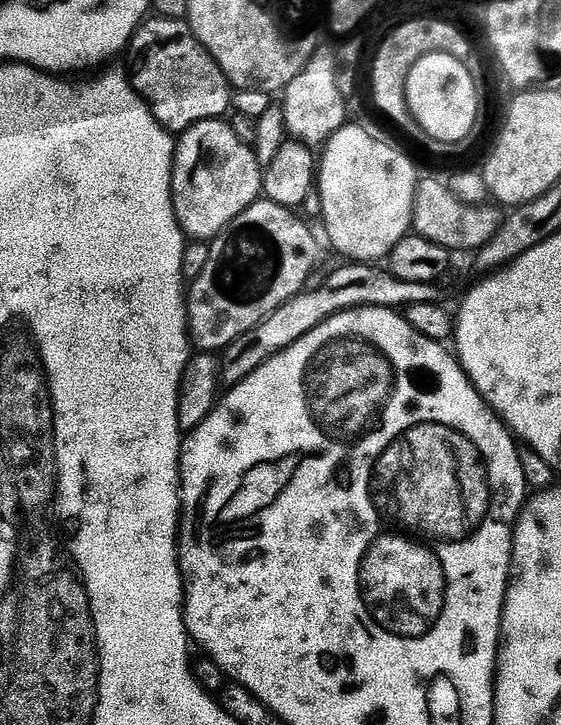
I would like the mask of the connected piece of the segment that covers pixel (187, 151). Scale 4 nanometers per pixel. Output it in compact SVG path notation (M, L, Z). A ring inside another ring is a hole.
M203 120L185 132L179 133L175 141L176 156L172 159L172 205L176 221L185 237L196 242L211 242L262 196L264 173L253 145L242 142L232 129L231 123L219 120Z

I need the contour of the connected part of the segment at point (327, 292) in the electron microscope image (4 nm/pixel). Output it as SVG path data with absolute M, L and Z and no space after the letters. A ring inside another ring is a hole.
M352 262L336 269L326 280L327 286L320 289L306 290L294 299L288 300L278 311L272 313L246 334L236 339L223 351L221 365L221 383L225 387L232 387L245 380L258 366L270 357L283 352L294 342L304 337L310 330L329 317L339 312L345 312L358 307L406 308L409 304L444 304L448 300L448 292L439 283L418 283L416 285L402 282L387 269L378 270L375 265L364 262ZM416 292L416 295L414 295Z

